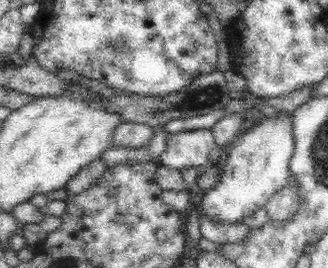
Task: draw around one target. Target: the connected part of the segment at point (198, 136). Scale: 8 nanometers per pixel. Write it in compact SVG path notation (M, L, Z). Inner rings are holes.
M194 129L169 135L167 149L161 155L161 165L181 170L206 168L218 156L211 129Z

